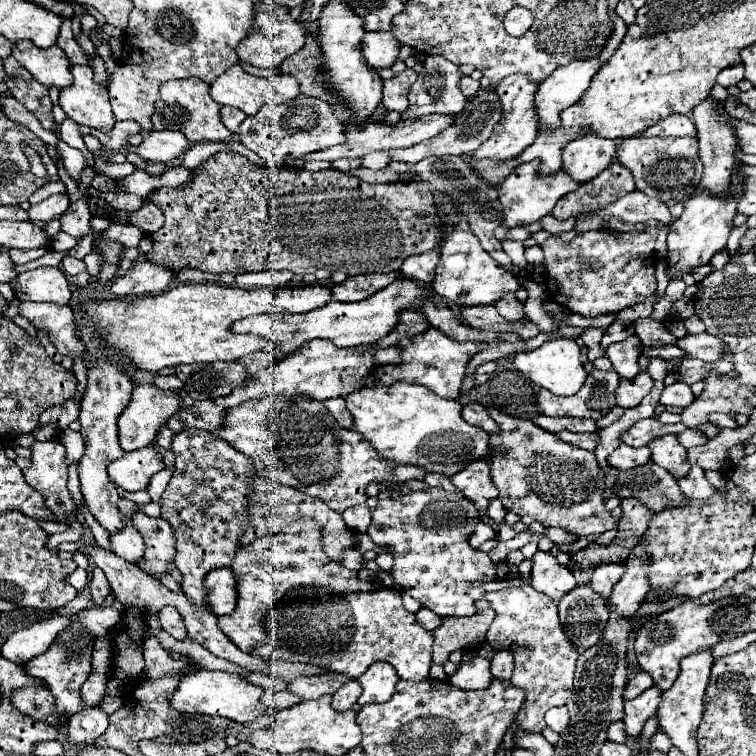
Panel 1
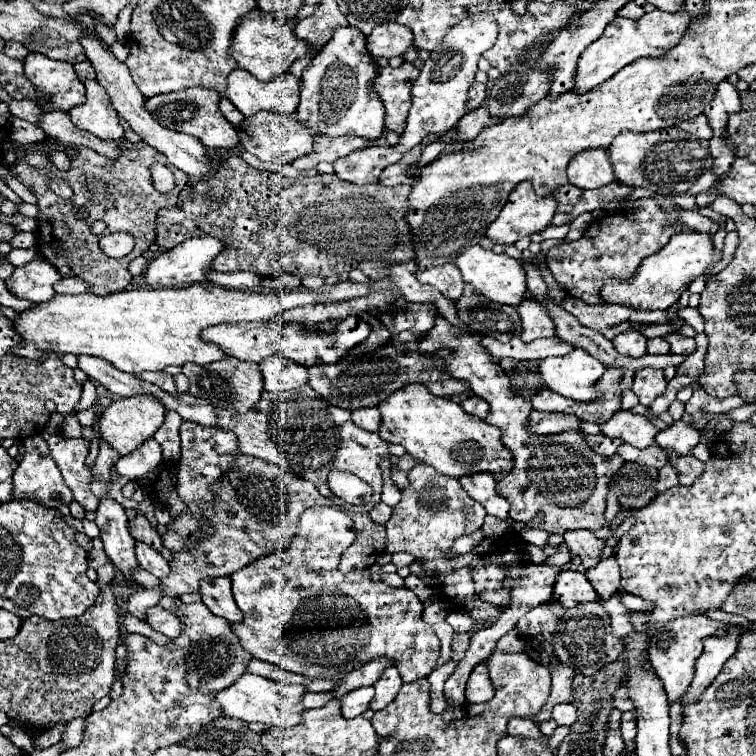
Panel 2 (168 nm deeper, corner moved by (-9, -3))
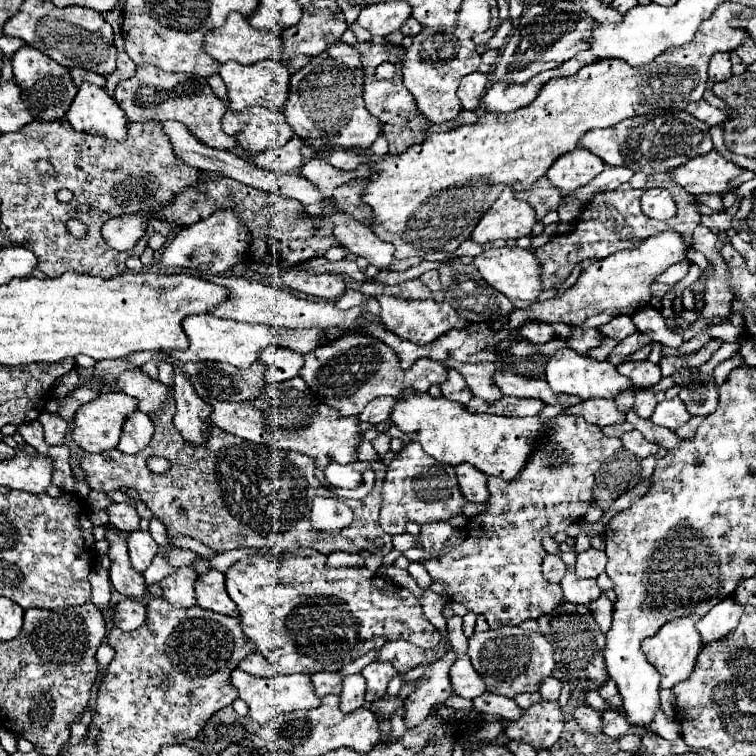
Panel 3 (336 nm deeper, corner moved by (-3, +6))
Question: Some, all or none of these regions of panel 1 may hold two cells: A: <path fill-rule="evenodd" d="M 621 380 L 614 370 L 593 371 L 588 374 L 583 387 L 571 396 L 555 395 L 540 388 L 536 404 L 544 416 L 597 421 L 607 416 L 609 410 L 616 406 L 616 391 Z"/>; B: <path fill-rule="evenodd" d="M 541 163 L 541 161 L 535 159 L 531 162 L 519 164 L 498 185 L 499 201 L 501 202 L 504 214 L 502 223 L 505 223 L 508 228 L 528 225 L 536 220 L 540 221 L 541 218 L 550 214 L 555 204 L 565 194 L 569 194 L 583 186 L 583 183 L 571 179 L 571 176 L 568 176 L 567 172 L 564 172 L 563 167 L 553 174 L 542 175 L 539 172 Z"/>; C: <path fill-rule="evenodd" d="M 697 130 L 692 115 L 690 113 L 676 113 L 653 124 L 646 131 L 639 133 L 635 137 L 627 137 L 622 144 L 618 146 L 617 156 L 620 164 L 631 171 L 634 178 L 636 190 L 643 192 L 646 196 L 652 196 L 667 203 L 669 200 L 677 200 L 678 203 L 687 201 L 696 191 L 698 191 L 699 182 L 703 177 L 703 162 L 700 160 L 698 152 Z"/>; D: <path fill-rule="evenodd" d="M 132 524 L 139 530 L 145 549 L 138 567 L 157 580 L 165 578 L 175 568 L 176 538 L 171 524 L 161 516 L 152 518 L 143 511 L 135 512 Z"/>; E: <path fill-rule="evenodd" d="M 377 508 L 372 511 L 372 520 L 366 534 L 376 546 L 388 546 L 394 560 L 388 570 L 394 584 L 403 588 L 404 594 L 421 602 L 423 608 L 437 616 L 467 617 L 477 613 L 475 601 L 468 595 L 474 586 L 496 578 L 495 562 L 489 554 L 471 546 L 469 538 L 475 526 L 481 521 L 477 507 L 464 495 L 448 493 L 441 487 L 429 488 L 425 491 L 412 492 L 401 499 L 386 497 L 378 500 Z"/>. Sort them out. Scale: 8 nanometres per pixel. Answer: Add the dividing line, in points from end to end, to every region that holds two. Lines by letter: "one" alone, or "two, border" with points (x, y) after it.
A: one
B: one
C: two, border (638, 136), (667, 136), (696, 136)
D: one
E: one

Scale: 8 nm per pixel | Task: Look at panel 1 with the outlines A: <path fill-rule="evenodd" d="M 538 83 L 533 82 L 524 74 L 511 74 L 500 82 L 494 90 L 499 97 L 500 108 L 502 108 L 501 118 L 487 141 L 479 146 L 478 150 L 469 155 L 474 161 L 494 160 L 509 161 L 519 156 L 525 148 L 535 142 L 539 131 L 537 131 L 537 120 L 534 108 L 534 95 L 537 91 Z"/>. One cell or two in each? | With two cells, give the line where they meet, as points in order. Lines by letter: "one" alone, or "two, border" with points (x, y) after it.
A: one

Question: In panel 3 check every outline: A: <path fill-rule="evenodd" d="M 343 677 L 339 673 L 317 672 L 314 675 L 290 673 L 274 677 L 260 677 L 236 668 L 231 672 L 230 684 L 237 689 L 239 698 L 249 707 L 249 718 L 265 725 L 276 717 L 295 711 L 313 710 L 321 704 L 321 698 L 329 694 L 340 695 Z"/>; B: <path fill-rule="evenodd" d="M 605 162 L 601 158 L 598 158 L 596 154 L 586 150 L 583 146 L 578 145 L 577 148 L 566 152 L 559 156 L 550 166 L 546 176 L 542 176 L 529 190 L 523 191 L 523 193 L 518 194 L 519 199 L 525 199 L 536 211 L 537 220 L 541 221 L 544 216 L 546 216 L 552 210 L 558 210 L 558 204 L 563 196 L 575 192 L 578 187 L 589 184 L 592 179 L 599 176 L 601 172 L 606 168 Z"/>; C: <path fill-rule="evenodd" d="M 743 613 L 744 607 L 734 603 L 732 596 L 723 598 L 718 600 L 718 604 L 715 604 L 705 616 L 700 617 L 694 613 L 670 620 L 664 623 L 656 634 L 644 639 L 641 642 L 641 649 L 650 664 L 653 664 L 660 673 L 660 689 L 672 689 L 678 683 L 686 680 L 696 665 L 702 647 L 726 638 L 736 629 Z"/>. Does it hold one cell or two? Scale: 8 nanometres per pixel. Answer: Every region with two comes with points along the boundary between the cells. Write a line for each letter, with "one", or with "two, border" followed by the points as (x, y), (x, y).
A: two, border (311, 675), (310, 681), (313, 692), (320, 698)
B: two, border (545, 176), (555, 185), (564, 195)
C: two, border (701, 617), (694, 627), (703, 645)

